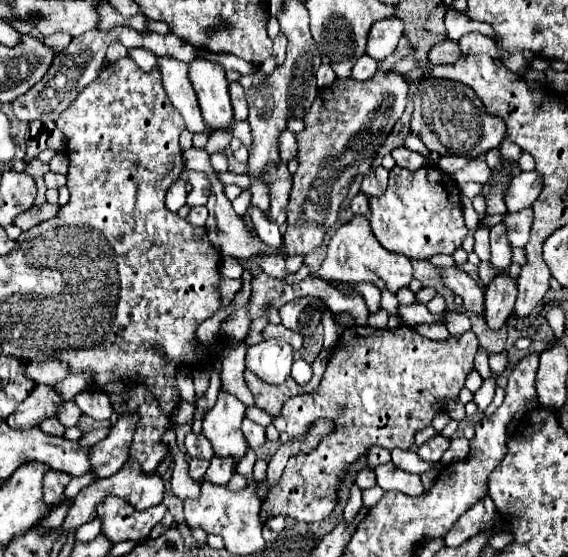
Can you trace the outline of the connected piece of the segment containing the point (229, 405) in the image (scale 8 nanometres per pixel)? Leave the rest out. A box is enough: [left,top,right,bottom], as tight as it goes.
[203,393,247,463]

